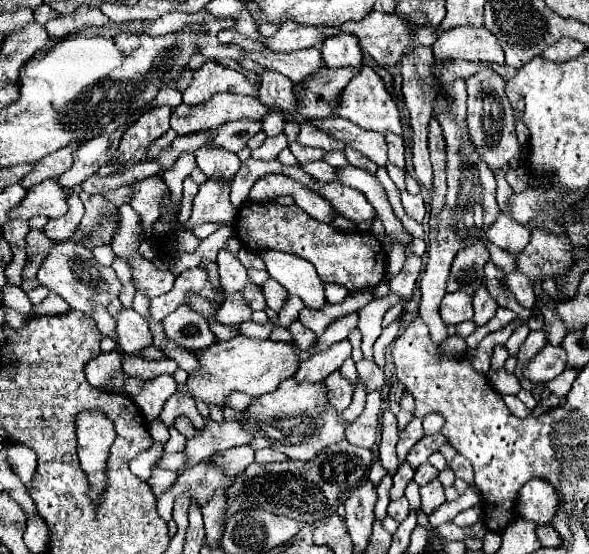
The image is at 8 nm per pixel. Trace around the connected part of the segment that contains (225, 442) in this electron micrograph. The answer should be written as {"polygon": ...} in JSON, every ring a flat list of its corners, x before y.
{"polygon":[[207,418,205,426,201,430,197,430,195,436,187,438,185,454,189,458,189,464,185,468,191,468,197,462,209,460,209,456,217,450,229,450,235,446,243,446,243,444,249,444,251,440,253,440,253,436,247,428,241,426,241,420,213,422]]}

